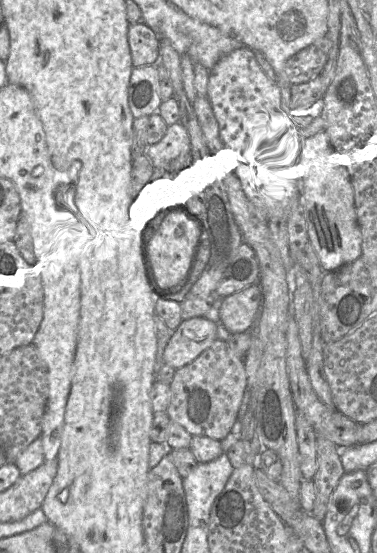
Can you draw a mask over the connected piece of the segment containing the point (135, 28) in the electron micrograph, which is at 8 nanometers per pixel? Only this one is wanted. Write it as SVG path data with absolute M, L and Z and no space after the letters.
M145 23L129 25L128 43L133 67L161 66L159 37Z

